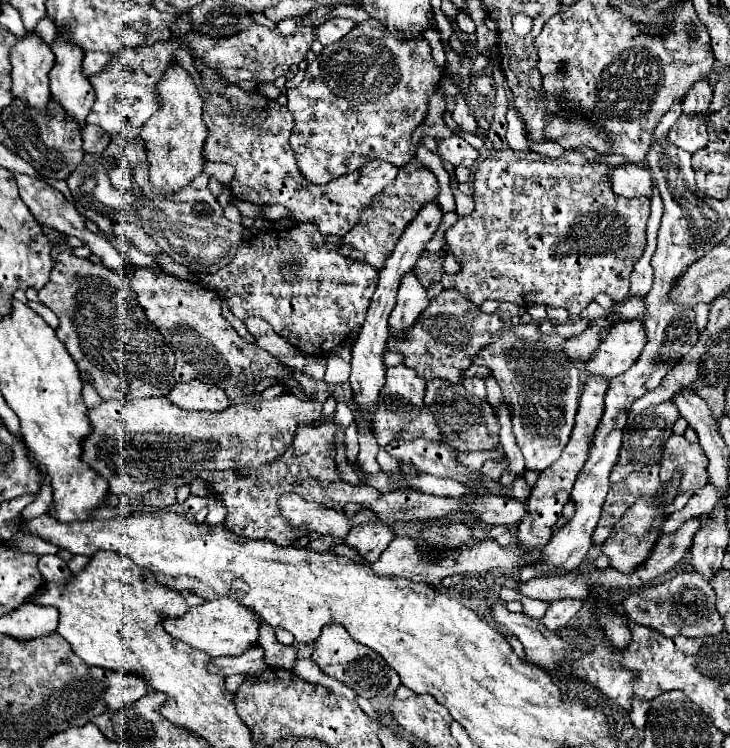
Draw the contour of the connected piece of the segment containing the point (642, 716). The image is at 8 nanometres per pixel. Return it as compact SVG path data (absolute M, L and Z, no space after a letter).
M632 701L632 711L630 711L630 719L632 719L632 725L636 729L642 729L644 723L646 723L646 713L648 713L648 707L650 703L646 701Z

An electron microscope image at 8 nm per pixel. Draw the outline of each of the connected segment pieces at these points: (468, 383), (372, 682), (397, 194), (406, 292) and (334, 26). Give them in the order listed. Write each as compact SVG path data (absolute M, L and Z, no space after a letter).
M480 377L466 379L462 385L464 385L464 389L468 389L468 393L472 393L472 395L476 395L480 399L486 397L486 385L484 385L484 379L480 379Z
M336 623L324 625L320 637L314 641L312 661L316 665L320 665L320 669L326 675L338 679L340 683L354 689L360 697L366 697L366 699L388 697L400 685L398 673L394 673L392 667L386 665L386 661L380 657L380 653L376 653L374 649L368 649L366 645L354 643L352 637L348 637L348 631L342 625L336 625Z
M410 161L408 165L400 167L396 183L392 183L384 193L376 195L376 201L372 201L372 211L362 211L360 221L356 223L356 229L352 233L346 233L340 245L342 255L348 255L352 259L364 261L368 265L374 265L378 269L384 267L384 261L388 253L392 253L398 237L406 229L406 225L414 219L414 215L420 211L420 207L428 201L434 201L438 197L440 189L436 183L436 177L430 169L422 167L418 161Z
M408 271L402 277L398 297L396 297L396 307L388 321L390 335L402 337L402 329L412 327L416 317L428 307L428 303L430 303L428 291L424 289L424 285L420 285L418 277L412 271Z
M332 17L328 21L324 21L320 27L316 27L316 39L322 45L330 45L338 39L342 39L356 23L350 19L340 19L340 17Z

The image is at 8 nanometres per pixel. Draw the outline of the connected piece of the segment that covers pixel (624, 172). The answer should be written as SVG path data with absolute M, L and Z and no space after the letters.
M638 165L610 167L608 179L612 191L620 197L642 197L652 195L652 177Z

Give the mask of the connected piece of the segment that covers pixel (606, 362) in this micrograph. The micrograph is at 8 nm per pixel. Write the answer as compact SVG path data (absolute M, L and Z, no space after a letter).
M642 319L616 323L596 355L586 361L586 375L614 379L620 373L626 373L640 357L644 343L646 335Z

